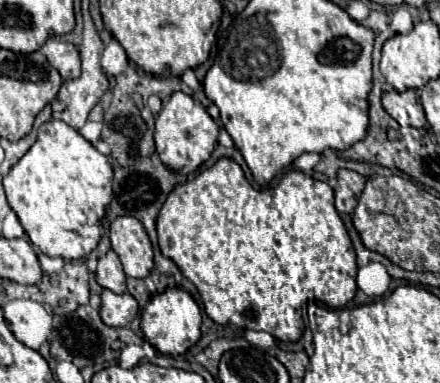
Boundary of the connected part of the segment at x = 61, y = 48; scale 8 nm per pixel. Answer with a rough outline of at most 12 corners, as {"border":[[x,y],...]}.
{"border":[[48,38],[40,52],[62,80],[80,76],[74,44]]}

